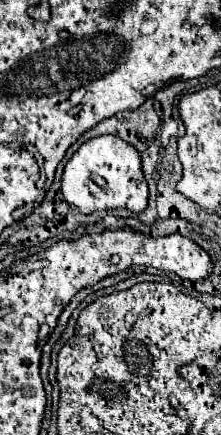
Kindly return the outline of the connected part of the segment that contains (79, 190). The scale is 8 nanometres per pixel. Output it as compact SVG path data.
M97 136L87 140L65 164L61 194L65 202L75 206L81 214L113 208L126 208L135 214L143 212L147 208L149 190L141 172L139 152L115 136Z

